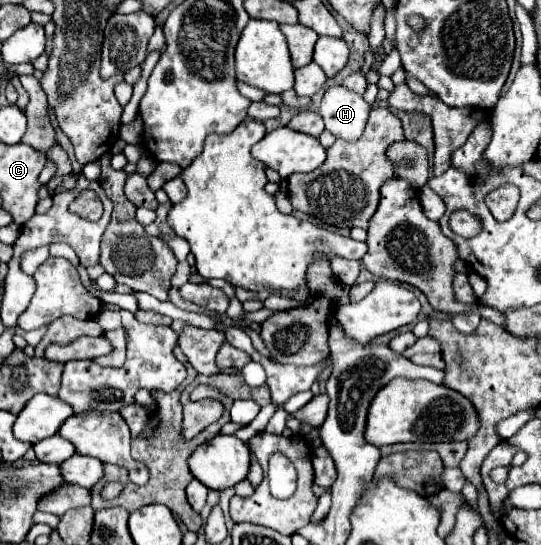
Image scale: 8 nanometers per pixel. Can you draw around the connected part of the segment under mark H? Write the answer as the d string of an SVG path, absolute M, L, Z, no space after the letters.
M343 85L327 89L319 107L325 129L345 141L357 141L363 135L369 111L371 107L365 99Z

